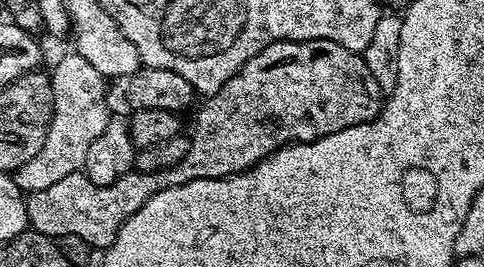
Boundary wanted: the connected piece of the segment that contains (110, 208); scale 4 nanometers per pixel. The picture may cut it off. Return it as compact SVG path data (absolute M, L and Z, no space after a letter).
M316 39L315 41L274 41L268 47L261 49L256 55L252 55L252 59L248 59L248 63L244 63L244 67L240 67L238 73L232 75L232 79L228 79L228 83L224 83L224 87L220 87L218 93L209 94L203 101L206 102L203 103L202 110L199 111L198 118L194 121L194 133L191 132L189 134L190 150L188 155L184 155L184 159L180 159L180 163L160 171L148 171L147 173L131 171L124 174L120 179L116 179L116 183L111 185L92 183L92 179L88 179L85 172L82 171L72 175L64 175L64 179L58 180L57 183L52 183L52 187L44 187L44 191L25 194L26 214L30 220L29 228L55 239L64 235L80 235L80 239L84 239L84 243L88 243L91 250L105 251L109 249L110 244L116 239L122 224L132 215L136 215L136 211L140 211L140 207L144 207L144 203L148 203L148 199L152 199L152 195L160 195L160 191L168 191L168 187L180 187L184 183L195 181L196 179L216 179L217 177L231 177L233 173L243 173L246 169L251 169L256 162L264 160L265 157L269 157L277 149L282 149L288 144L315 141L317 137L323 137L336 131L344 131L353 125L371 121L376 114L382 112L384 94L382 88L376 83L376 79L372 79L372 71L368 71L368 63L362 58L360 53L348 51L348 47L340 47L340 43L335 41Z

